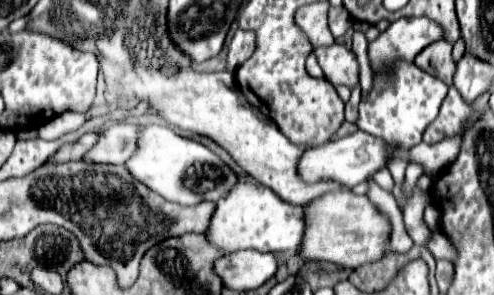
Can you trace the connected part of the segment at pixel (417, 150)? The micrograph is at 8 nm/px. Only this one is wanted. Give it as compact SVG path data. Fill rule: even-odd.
M448 136L440 140L438 144L416 144L409 150L410 162L418 162L424 166L424 173L428 174L433 171L444 170L460 152L462 136Z

